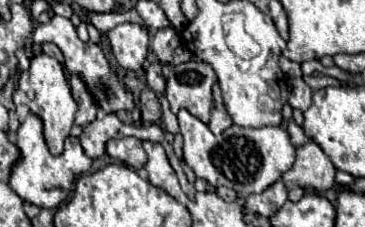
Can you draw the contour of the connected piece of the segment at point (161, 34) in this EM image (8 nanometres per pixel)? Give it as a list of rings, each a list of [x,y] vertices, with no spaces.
[[[165,27],[165,29],[157,29],[151,41],[151,51],[155,53],[155,57],[163,63],[171,63],[173,59],[173,51],[175,47],[181,43],[177,31],[173,27]]]

